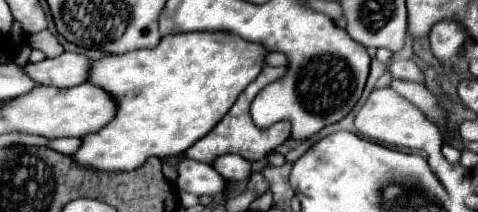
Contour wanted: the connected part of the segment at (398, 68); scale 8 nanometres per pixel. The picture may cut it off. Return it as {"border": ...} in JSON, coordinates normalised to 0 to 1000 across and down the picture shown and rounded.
{"border":[[[822,283],[814,302],[814,349],[822,368],[839,368],[839,377],[860,377],[860,387],[877,387],[877,396],[885,387],[885,349],[864,283]]]}

